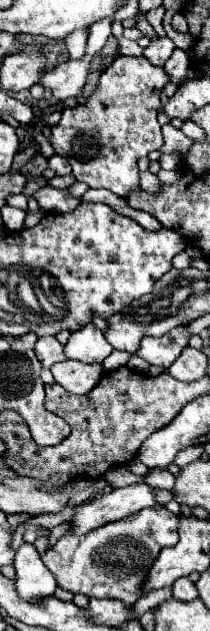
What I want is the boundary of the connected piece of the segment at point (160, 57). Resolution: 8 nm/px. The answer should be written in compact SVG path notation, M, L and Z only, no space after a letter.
M163 37L163 39L157 39L157 41L151 41L151 45L147 49L143 49L143 57L147 61L151 61L153 65L159 65L163 67L165 61L169 59L171 51L175 49L173 41L169 37Z

